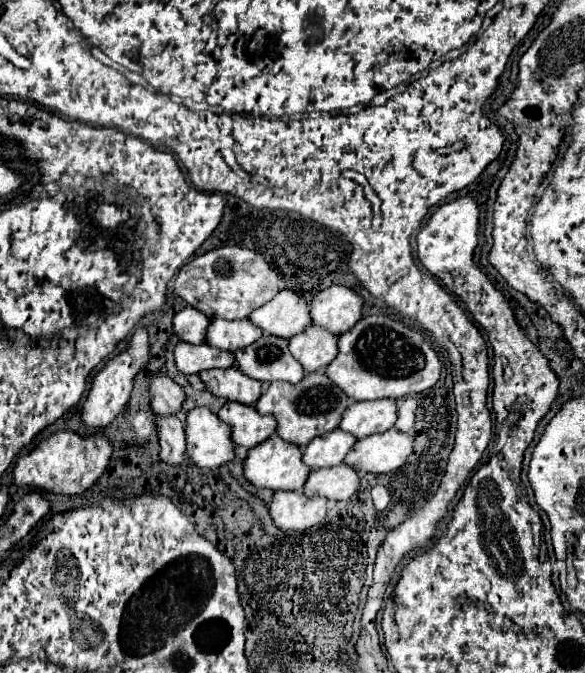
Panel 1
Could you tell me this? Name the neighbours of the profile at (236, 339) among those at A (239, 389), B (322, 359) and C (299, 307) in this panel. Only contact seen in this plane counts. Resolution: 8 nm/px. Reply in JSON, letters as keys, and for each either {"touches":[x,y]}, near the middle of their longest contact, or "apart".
{"A":"apart","B":"apart","C":{"touches":[256,325]}}

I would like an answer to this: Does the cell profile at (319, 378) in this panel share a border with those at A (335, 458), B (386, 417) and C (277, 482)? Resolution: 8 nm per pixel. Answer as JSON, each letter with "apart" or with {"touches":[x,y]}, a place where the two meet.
{"A":{"touches":[320,435]},"B":{"touches":[343,413]},"C":{"touches":[288,441]}}

